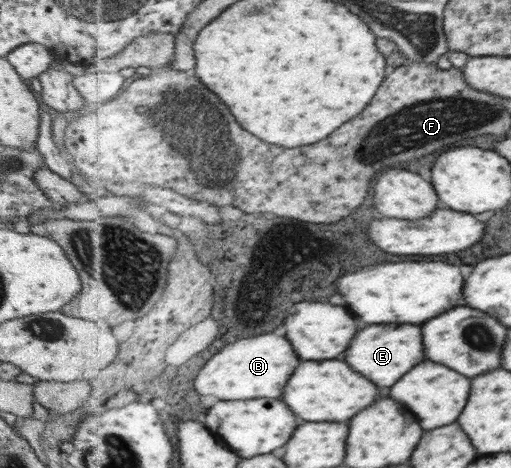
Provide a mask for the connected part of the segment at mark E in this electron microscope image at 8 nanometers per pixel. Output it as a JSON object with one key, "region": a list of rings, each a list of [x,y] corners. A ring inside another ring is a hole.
{"region":[[[413,324],[369,326],[357,334],[357,340],[353,340],[353,346],[347,350],[345,360],[353,366],[353,370],[357,370],[363,376],[367,376],[369,380],[377,382],[377,386],[391,388],[411,368],[415,368],[415,362],[417,364],[425,362],[425,346],[423,346],[421,326],[413,326]]]}

